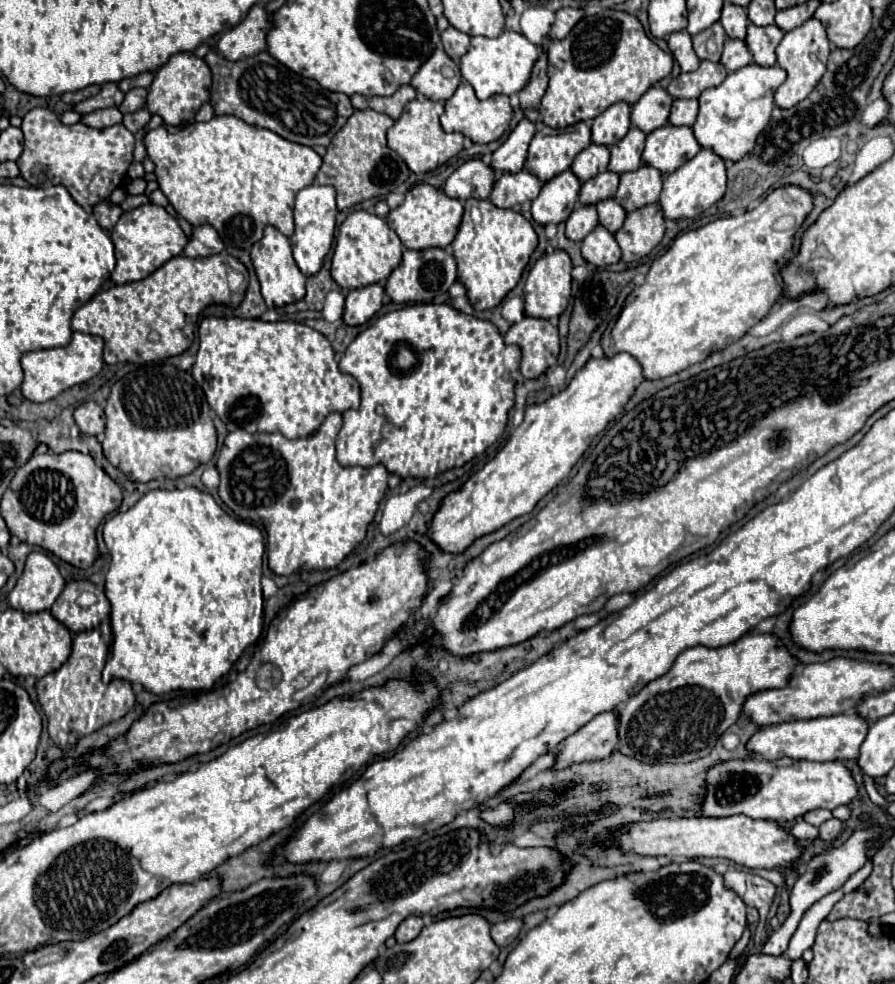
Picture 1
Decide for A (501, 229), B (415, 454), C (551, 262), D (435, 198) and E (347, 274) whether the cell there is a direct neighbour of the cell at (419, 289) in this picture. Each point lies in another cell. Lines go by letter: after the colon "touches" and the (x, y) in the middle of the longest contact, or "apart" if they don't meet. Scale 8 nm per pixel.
A: touches (455, 263)
B: touches (420, 302)
C: apart
D: touches (426, 247)
E: touches (396, 267)

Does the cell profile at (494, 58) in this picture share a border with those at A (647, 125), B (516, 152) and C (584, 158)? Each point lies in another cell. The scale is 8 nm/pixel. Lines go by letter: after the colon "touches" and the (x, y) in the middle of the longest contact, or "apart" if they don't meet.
A: apart
B: apart
C: apart

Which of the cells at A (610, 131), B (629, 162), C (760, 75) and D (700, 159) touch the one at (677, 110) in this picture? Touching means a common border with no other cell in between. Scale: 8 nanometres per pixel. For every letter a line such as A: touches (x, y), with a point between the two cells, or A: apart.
A: apart
B: apart
C: touches (697, 112)
D: apart

